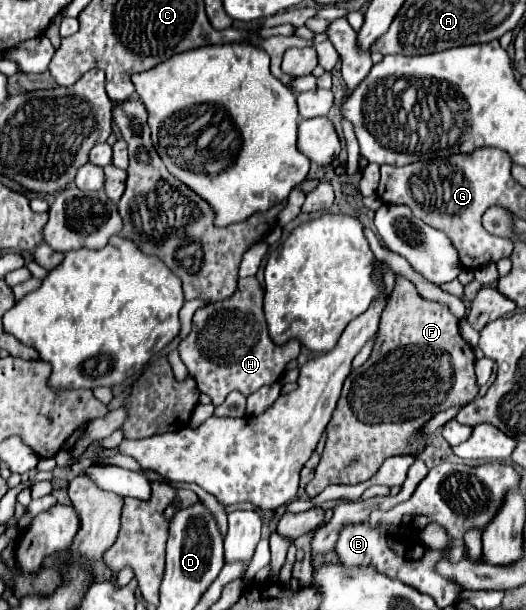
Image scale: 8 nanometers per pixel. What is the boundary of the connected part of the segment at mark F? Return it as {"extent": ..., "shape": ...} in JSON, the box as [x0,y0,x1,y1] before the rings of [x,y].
{"extent":[304,275,478,497],"shape":[[[396,275],[396,283],[390,301],[382,313],[380,329],[376,335],[374,349],[364,365],[354,369],[342,389],[338,407],[326,427],[326,447],[316,467],[314,479],[304,487],[308,497],[316,497],[330,483],[360,483],[370,479],[378,467],[394,455],[408,455],[414,451],[412,437],[424,423],[438,411],[454,405],[466,405],[478,395],[474,375],[474,349],[462,339],[458,319],[448,311],[446,305],[426,301],[416,293],[412,281]]]}

